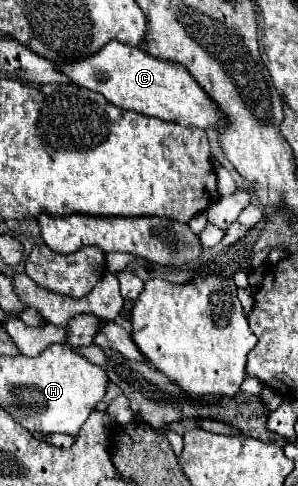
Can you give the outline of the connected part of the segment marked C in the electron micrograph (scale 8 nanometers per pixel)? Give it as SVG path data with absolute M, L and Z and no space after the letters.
M112 40L88 58L56 64L56 70L68 76L74 86L100 92L106 96L106 100L124 110L140 112L144 116L154 116L160 120L182 122L186 126L196 126L202 130L218 130L224 122L218 106L206 96L206 92L200 90L200 86L182 64L154 58L142 46L126 46Z

